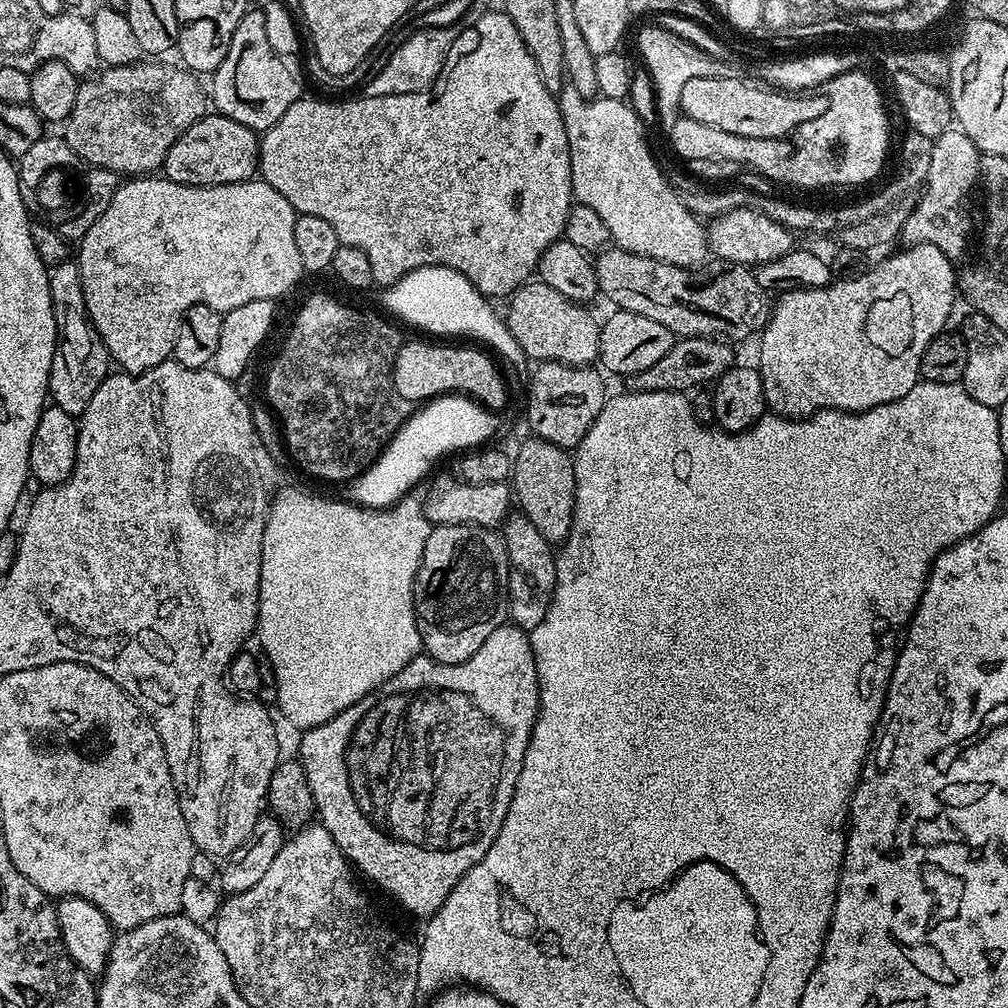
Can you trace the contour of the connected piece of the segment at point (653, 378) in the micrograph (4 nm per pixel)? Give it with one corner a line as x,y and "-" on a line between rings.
685,336
677,339
672,349
650,370
642,370
638,374
627,377
626,388
630,392
683,392
691,393
701,386
711,385
720,379
720,376
728,368
737,363
738,357
731,343
720,338
707,336

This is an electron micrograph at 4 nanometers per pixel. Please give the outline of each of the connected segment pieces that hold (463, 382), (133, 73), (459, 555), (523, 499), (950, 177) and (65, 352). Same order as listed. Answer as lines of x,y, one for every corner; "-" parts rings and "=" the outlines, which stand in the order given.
412,340
401,343
396,354
396,365
392,371
392,377
396,383
398,394
402,398
413,402
427,402
433,397
445,394
463,394
469,398
475,398
482,402
487,409
500,410
500,407
508,400
508,392
504,389
504,380
496,369
496,364
487,356
487,351
479,352
476,348
451,348
451,343
438,342
442,344
427,344
424,340
=
164,62
144,63
105,67
101,76
93,75
81,83
78,98
74,98
74,110
63,125
62,139
70,146
73,157
84,156
85,165
105,168
117,174
155,173
152,171
163,165
170,146
174,146
177,138
205,116
206,92
200,89
196,81
199,79
191,71
180,66
175,68
172,64
160,64
=
474,524
435,525
426,538
412,587
423,651
439,664
469,660
509,619
508,570
508,552
495,531
=
528,438
528,441
517,450
516,456
514,452
510,473
510,488
514,493
515,503
516,500
520,503
519,511
526,518
530,518
530,522
534,522
534,526
538,526
538,534
542,534
542,538
546,538
548,543
553,546
563,544
572,525
574,502
576,501
573,457
565,449
554,446
554,442
=
949,130
932,141
929,173
924,176
924,193
912,205
912,213
904,223
902,240
905,245
929,244
938,246
942,254
957,258
968,244
968,231
972,220
968,217
968,195
979,179
979,163
982,153
970,142
965,132
=
72,258
65,260
57,268
51,269
48,281
57,326
56,349
54,362
50,366
48,394
55,407
66,410
66,414
78,418
84,413
86,406
90,406
94,390
98,390
98,386
102,386
104,379
109,376
110,357
99,334
88,323
79,263

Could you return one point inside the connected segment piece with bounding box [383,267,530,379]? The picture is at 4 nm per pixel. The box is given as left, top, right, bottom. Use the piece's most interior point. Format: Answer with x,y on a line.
440,300

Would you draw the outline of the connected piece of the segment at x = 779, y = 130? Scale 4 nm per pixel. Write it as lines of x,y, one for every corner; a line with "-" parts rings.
743,74
718,78
693,78
691,82
686,82
682,90
680,110
687,119
702,122
706,126
714,126
726,133
742,134
746,138
778,138
779,136
788,138
802,126
802,122
810,122
821,114
826,114
828,96
814,95
818,94
793,94
791,91
781,90
756,78
747,80

